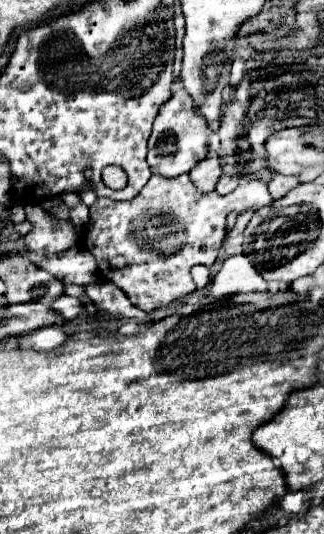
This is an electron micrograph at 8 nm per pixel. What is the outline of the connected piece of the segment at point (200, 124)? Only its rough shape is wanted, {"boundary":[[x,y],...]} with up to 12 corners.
{"boundary":[[191,96],[161,106],[147,154],[175,178],[205,158],[209,128]]}

